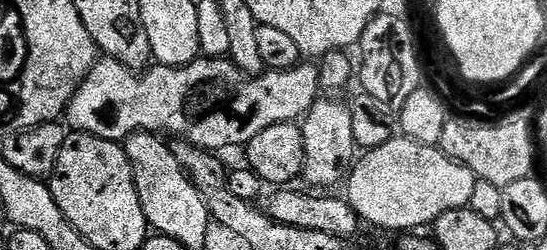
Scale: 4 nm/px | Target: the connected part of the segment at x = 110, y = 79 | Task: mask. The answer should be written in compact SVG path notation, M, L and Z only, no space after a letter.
M102 56L93 64L87 79L75 91L67 110L67 125L70 130L78 133L90 133L99 139L124 142L126 136L138 131L143 133L164 134L164 129L176 135L182 141L189 141L195 147L206 151L221 151L232 145L248 146L259 131L267 127L275 127L275 123L296 122L319 99L319 82L317 79L318 66L313 63L298 63L292 69L275 69L266 71L258 77L247 77L233 66L228 59L198 59L180 69L170 65L154 64L144 70L136 81L134 74L122 72L121 85L125 94L117 105L117 73L119 66L111 58Z

